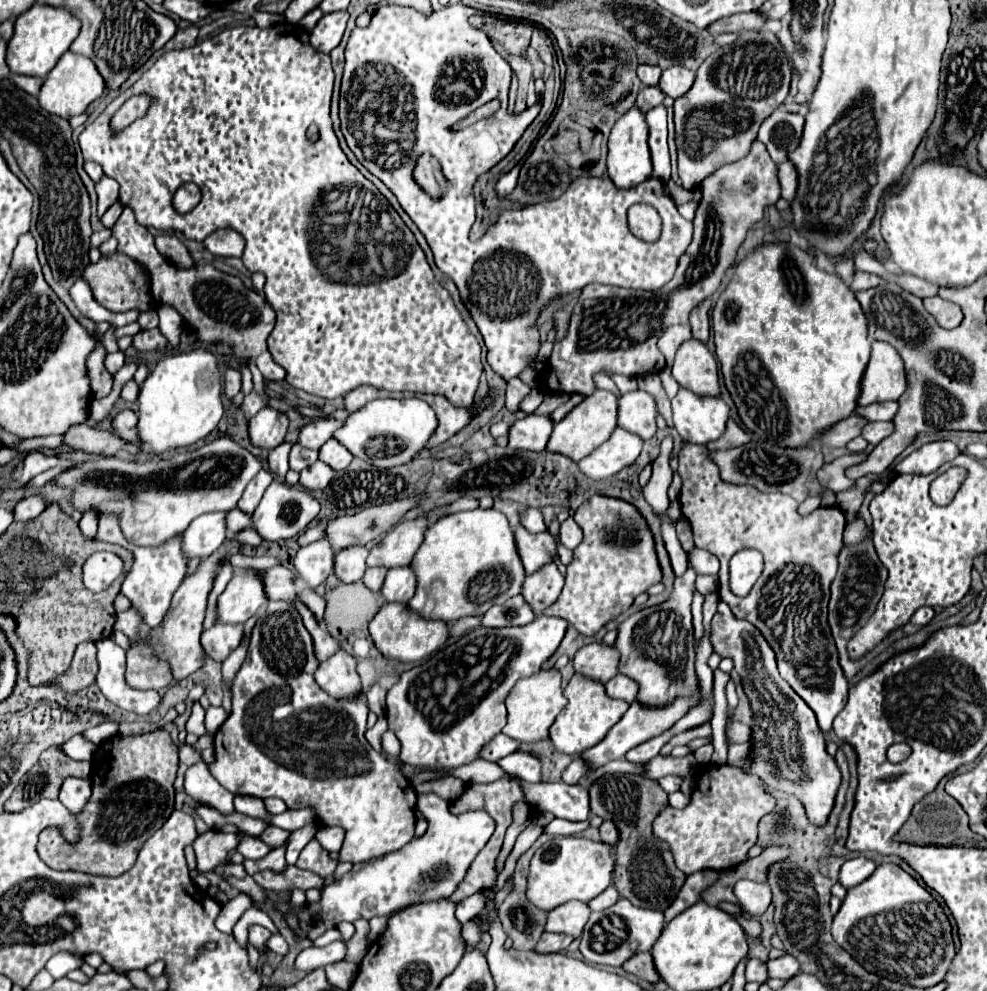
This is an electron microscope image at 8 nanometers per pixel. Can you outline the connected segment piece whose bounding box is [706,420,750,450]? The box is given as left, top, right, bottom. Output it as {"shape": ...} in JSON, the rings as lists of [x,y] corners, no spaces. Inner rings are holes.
{"shape":[[[728,420],[726,432],[716,442],[710,442],[706,446],[709,450],[728,450],[742,446],[746,442],[750,442],[750,434],[746,430],[742,430],[734,420]]]}

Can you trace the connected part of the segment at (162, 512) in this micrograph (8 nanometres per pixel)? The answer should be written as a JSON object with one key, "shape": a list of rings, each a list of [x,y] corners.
{"shape":[[[218,438],[202,448],[196,448],[188,454],[180,452],[172,458],[152,458],[152,460],[120,460],[120,458],[100,458],[94,462],[82,462],[72,470],[66,470],[58,476],[58,484],[72,490],[74,506],[84,512],[94,508],[98,512],[118,512],[120,528],[126,538],[140,546],[158,546],[174,534],[186,530],[194,518],[214,510],[234,510],[248,482],[262,470],[262,462],[242,448],[232,438]]]}

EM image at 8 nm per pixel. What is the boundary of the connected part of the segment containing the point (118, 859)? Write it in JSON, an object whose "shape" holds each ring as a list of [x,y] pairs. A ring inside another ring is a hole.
{"shape":[[[156,730],[152,734],[128,736],[128,738],[118,734],[96,750],[92,766],[94,766],[90,774],[94,782],[92,798],[88,800],[84,812],[76,816],[82,826],[82,840],[78,844],[68,844],[56,828],[46,828],[40,834],[38,854],[54,870],[76,870],[98,876],[120,876],[134,866],[142,844],[170,818],[174,810],[172,784],[178,770],[178,746],[170,740],[170,734],[166,730]]]}

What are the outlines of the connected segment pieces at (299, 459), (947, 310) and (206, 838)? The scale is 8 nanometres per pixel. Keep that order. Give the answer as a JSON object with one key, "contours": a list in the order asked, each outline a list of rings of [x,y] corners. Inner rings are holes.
{"contours":[[[[294,444],[292,446],[292,452],[290,452],[290,468],[292,470],[300,472],[300,470],[312,466],[316,460],[318,460],[318,452],[316,450],[302,448],[300,444]]],[[[940,296],[924,298],[924,306],[938,320],[938,324],[942,328],[956,328],[962,322],[962,310],[960,310],[960,306],[954,304],[954,302],[946,302]]],[[[208,830],[206,834],[200,834],[194,842],[198,872],[208,874],[214,868],[222,866],[228,860],[228,854],[236,850],[238,843],[236,834],[224,834],[220,830]]]]}

